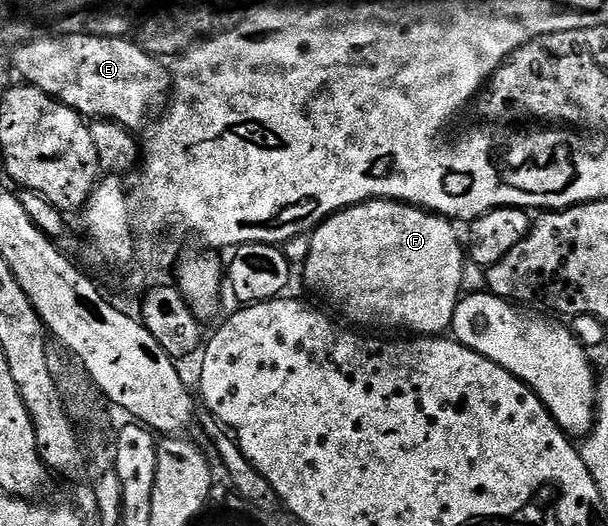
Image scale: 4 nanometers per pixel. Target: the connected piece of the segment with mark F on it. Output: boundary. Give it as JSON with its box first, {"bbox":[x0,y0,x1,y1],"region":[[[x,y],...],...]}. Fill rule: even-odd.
{"bbox":[304,200,464,338],"region":[[[370,200],[368,203],[357,204],[337,212],[327,220],[323,220],[319,228],[309,233],[310,253],[304,265],[306,284],[318,296],[323,296],[338,312],[343,312],[354,324],[363,324],[366,328],[399,328],[399,333],[413,334],[418,338],[438,338],[451,331],[454,323],[454,311],[460,299],[462,287],[462,265],[464,263],[464,244],[458,241],[454,233],[455,225],[445,216],[435,216],[434,213],[416,208],[412,204],[404,204],[396,200]]]}

